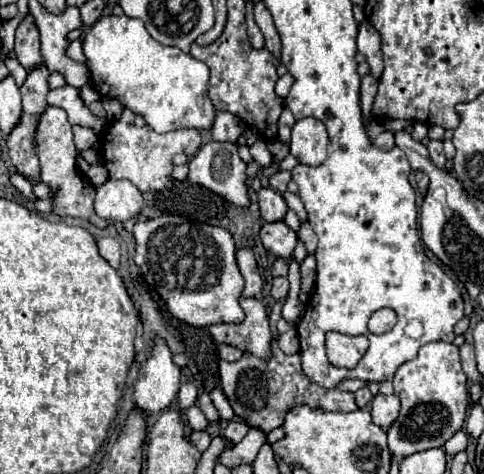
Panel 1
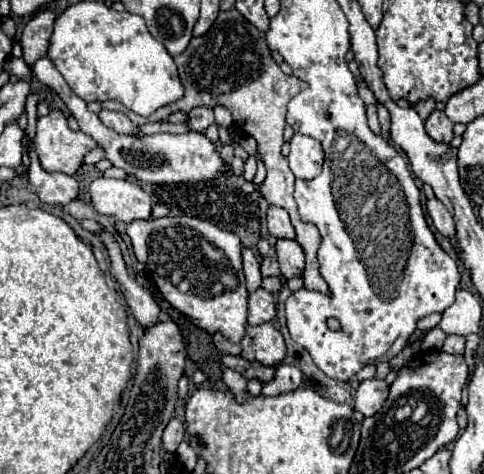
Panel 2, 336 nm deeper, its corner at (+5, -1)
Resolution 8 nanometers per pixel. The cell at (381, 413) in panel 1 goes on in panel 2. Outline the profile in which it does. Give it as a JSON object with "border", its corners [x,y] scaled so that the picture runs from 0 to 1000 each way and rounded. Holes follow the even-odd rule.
{"border":[[[754,802],[733,827],[733,865],[742,865],[750,878],[771,878],[787,865],[791,848],[800,844],[800,831],[804,814],[791,802]]]}

